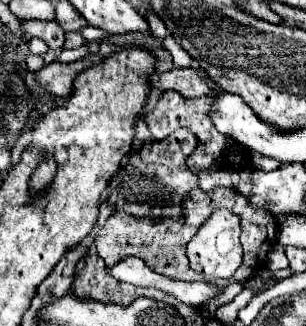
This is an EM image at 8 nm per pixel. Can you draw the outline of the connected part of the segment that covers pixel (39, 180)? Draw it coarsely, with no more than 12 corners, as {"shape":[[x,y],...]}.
{"shape":[[52,158],[34,170],[32,192],[38,192],[52,180],[56,164]]}

